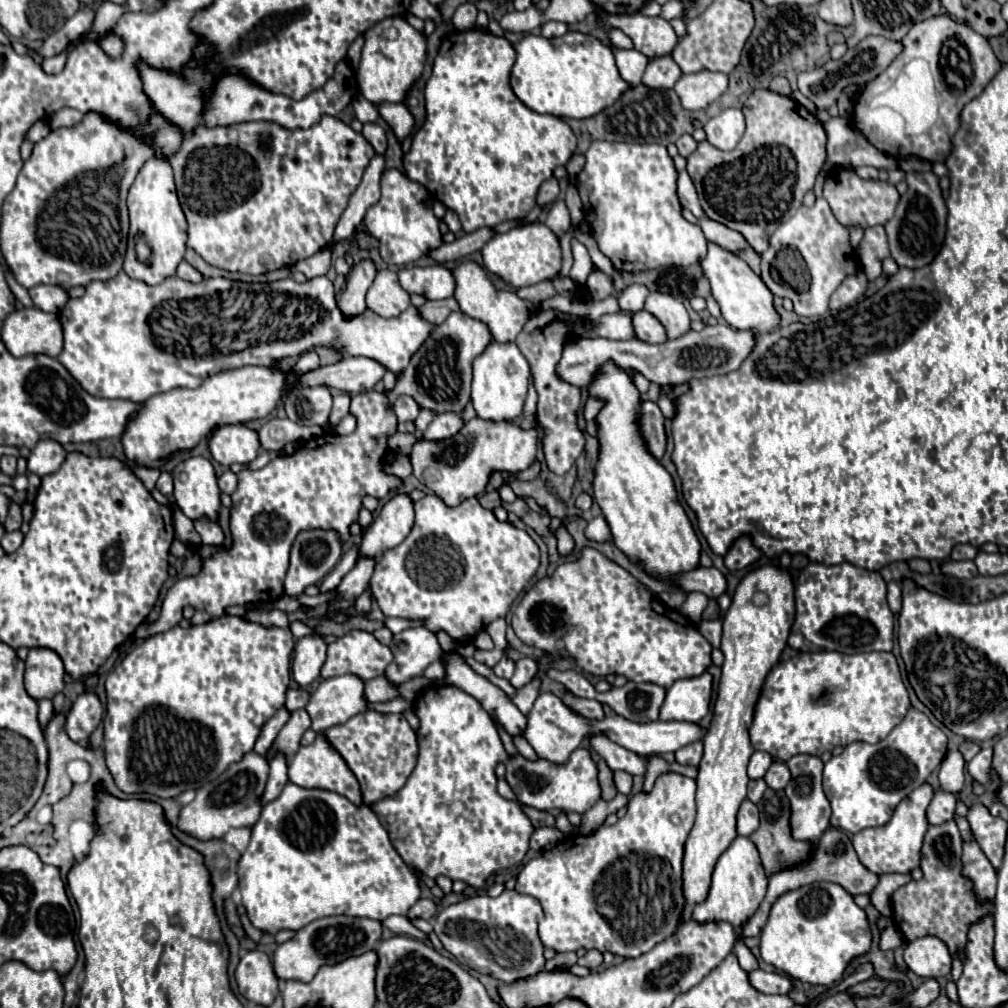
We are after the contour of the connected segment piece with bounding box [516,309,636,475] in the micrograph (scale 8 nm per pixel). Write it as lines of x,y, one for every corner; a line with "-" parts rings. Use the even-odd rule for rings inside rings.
540,309
530,315
522,333
516,337
518,349
530,363
534,389
538,393
536,421
538,427
544,429
542,437
544,459
548,469
556,475
564,475
576,463
586,443
584,433
578,429
578,411
582,409
582,399
580,399
582,393
574,385
568,385
566,381
560,381
560,377
556,377
556,361
560,361
560,353
564,351
564,341
572,337
604,337
614,341
628,341
634,339
636,333
632,329
632,319
628,315
602,315
598,319
584,319
578,315
566,317
556,309
-
552,321
560,321
564,325
550,325

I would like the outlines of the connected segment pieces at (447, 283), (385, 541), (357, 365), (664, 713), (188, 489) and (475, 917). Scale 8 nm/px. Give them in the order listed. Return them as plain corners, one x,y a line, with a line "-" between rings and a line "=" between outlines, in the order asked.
444,265
432,267
406,267
398,271
398,281
404,291
420,293
426,299
448,299
454,295
456,279
=
396,495
384,503
374,523
362,535
358,557
378,559
384,551
400,545
414,525
414,507
408,495
=
344,357
334,365
318,367
316,371
298,377
296,385
298,387
326,385
354,395
374,389
382,381
384,373
386,369
378,361
372,361
368,357
=
702,673
694,679
678,679
668,691
660,709
660,721
698,723
710,711
712,677
=
190,457
190,459
182,461
180,465
176,465
172,477
174,477
174,499
176,499
176,505
184,511
186,517
190,517
192,521
198,521
200,517
208,517
212,521
218,519
220,489
218,489
218,483
216,483
214,467
212,467
212,463
208,459
=
512,889
496,899
476,895
450,905
432,921
432,925
444,949
450,951
462,967
492,975
502,983
512,983
544,969
544,947
538,937
538,919
542,915
542,907
534,897
520,895

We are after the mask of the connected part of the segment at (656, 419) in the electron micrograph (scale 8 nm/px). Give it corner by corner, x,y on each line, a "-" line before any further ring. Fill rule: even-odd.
642,403
640,417
638,417
638,427
644,437
646,449
660,459
666,451
666,433
664,433
664,415
660,413
656,403

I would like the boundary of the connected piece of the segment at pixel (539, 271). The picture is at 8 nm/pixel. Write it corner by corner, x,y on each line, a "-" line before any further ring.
528,223
508,233
496,235
482,247
484,269
492,275
498,275
502,281
514,287
528,287
546,279
552,279
560,273
560,241
558,237
542,223

